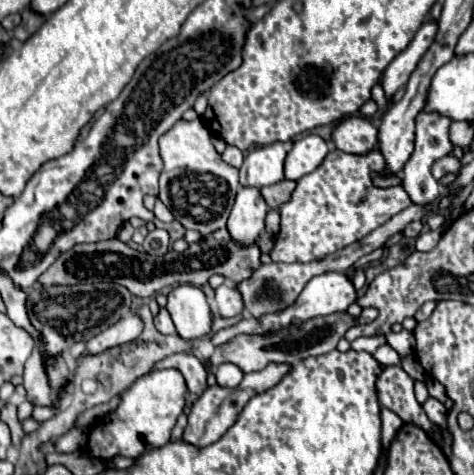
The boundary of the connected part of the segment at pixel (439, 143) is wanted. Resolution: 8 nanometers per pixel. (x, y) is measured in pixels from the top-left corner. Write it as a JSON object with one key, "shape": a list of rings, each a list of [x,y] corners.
{"shape":[[[420,113],[416,117],[416,147],[414,147],[414,155],[410,157],[410,163],[406,163],[406,167],[402,171],[402,177],[404,177],[402,187],[410,195],[412,203],[418,207],[430,205],[440,195],[438,181],[432,177],[430,167],[436,159],[440,159],[452,151],[452,143],[450,143],[450,135],[448,135],[450,123],[452,123],[450,119],[442,119],[442,115],[434,115],[434,113]]]}

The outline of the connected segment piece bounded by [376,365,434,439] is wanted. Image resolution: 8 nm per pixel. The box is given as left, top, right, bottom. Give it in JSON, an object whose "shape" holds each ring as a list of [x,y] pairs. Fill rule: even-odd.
{"shape":[[[386,367],[376,383],[378,401],[382,407],[396,413],[404,423],[414,423],[422,427],[434,439],[434,425],[426,417],[424,409],[418,405],[414,397],[414,381],[400,367]]]}

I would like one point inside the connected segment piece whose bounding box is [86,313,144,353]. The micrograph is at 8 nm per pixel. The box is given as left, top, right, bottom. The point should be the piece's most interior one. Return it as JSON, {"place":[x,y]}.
{"place":[128,328]}

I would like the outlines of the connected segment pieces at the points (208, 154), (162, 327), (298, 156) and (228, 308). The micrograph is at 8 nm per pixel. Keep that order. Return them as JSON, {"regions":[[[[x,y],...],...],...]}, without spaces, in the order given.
{"regions":[[[[202,119],[178,121],[166,135],[162,135],[160,155],[164,159],[164,169],[160,175],[158,197],[170,209],[174,219],[200,235],[210,235],[226,227],[238,191],[238,169],[228,165],[214,149],[210,131]]],[[[160,309],[160,313],[154,317],[154,325],[156,325],[156,329],[158,329],[160,333],[164,333],[164,335],[176,331],[176,327],[174,327],[174,323],[172,323],[172,319],[170,319],[170,313],[168,313],[166,309]]],[[[306,135],[294,141],[286,161],[284,161],[284,175],[286,179],[298,181],[300,177],[312,173],[326,157],[328,147],[326,141],[318,135]]],[[[226,283],[220,285],[216,289],[216,309],[218,309],[218,315],[222,315],[222,317],[238,315],[244,309],[244,301],[242,301],[240,291],[232,285],[226,285]]]]}

